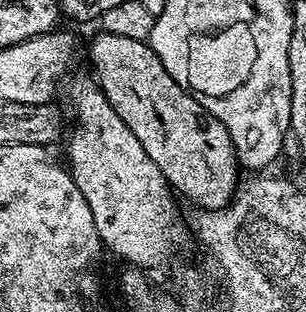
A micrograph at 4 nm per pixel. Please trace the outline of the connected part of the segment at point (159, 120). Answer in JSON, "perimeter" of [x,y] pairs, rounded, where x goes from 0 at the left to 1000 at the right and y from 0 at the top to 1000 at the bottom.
{"perimeter":[[[337,106],[317,115],[301,138],[301,215],[314,224],[307,250],[327,272],[327,295],[346,311],[346,324],[359,324],[373,362],[386,362],[399,388],[412,388],[425,426],[438,426],[438,439],[464,452],[464,478],[490,490],[490,516],[516,529],[565,615],[578,628],[605,625],[621,647],[644,651],[644,667],[673,676],[709,676],[752,651],[788,583],[791,538],[739,401],[725,401],[712,375],[690,369],[631,295],[582,272],[582,260],[569,260],[569,247],[542,234],[542,208],[529,208],[529,196],[480,135]]]}

